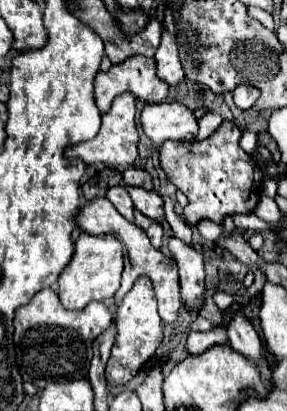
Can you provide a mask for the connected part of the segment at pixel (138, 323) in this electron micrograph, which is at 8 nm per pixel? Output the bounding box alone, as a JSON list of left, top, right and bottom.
[106,276,162,386]

